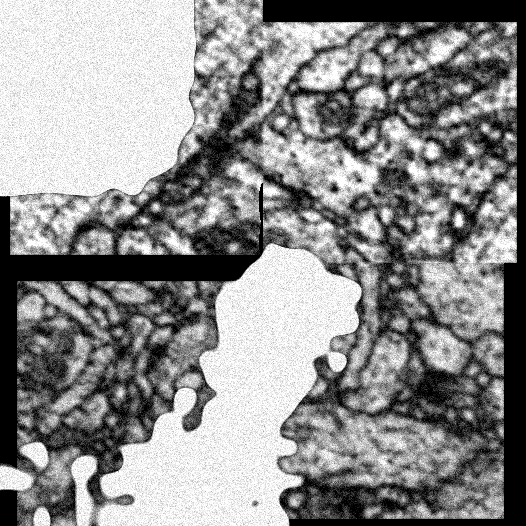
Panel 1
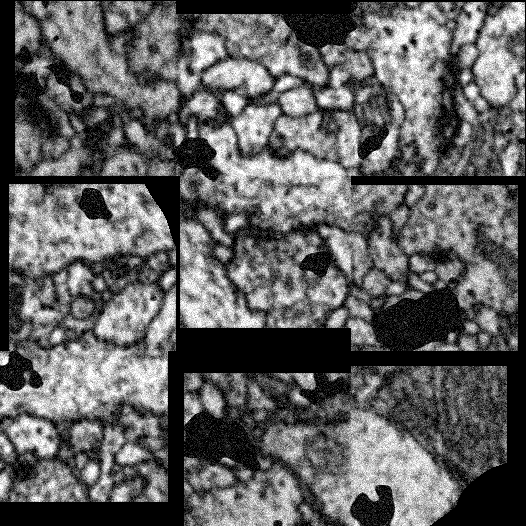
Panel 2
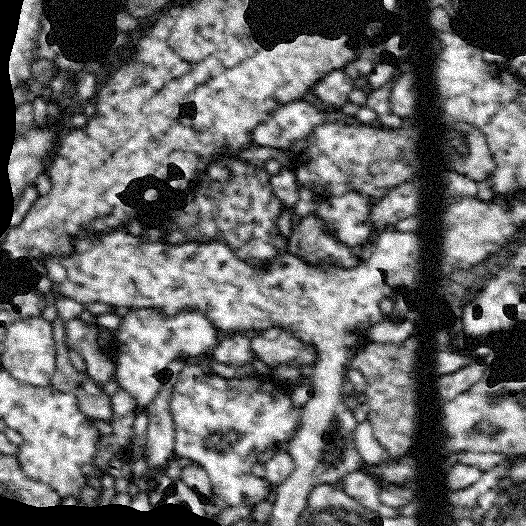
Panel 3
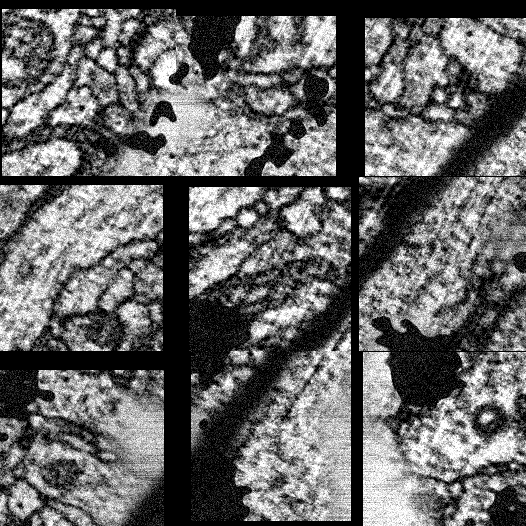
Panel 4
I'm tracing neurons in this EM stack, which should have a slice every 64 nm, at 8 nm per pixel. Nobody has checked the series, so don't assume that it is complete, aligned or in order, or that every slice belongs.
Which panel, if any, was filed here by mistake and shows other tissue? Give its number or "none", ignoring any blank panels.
none

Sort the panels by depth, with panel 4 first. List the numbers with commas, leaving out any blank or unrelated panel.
4, 1, 3, 2

